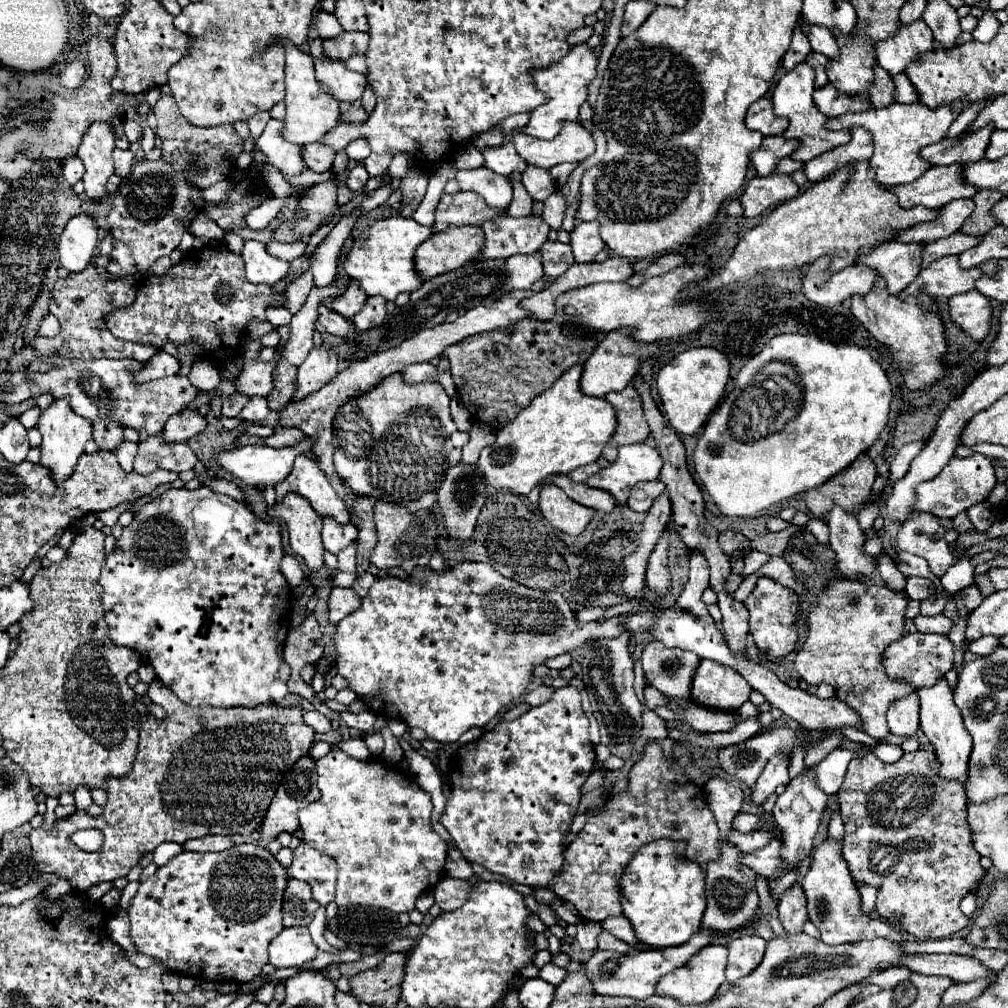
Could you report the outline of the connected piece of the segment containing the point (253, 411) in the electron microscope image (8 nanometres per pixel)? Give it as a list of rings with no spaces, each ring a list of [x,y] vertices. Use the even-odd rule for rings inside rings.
[[[253,396],[253,398],[249,398],[247,406],[241,410],[241,420],[245,420],[245,422],[261,422],[267,414],[269,414],[267,398]]]

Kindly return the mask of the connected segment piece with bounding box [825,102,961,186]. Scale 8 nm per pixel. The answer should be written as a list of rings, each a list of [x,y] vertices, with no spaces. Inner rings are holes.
[[[891,104],[887,108],[871,108],[867,112],[859,114],[845,114],[843,118],[833,118],[825,122],[827,130],[853,130],[857,126],[865,128],[873,138],[873,158],[869,160],[871,168],[875,168],[875,182],[883,186],[897,186],[897,184],[909,184],[917,180],[929,166],[919,158],[919,150],[941,142],[945,138],[947,128],[957,118],[959,106],[939,106],[939,108],[927,108],[925,104]]]

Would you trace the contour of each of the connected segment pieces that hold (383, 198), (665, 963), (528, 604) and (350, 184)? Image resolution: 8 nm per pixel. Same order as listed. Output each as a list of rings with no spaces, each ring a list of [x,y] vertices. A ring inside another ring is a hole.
[[[383,184],[383,186],[379,186],[377,190],[373,190],[373,192],[361,202],[361,210],[369,212],[369,210],[373,210],[373,208],[385,204],[385,202],[389,200],[391,192],[393,192],[393,190],[391,190],[391,184]]]
[[[699,930],[697,934],[691,936],[689,942],[681,946],[663,948],[663,950],[643,950],[639,954],[629,954],[629,956],[597,950],[585,962],[585,974],[593,984],[593,992],[599,996],[629,996],[635,1000],[645,1000],[651,994],[655,994],[655,986],[661,980],[661,976],[671,972],[675,966],[683,966],[691,958],[691,954],[707,946],[715,936],[719,934],[711,934],[711,930]]]
[[[691,552],[689,560],[689,580],[679,596],[679,600],[661,612],[641,612],[641,614],[623,614],[617,618],[609,618],[605,622],[581,622],[577,614],[571,610],[569,602],[563,594],[553,590],[537,590],[523,586],[511,578],[501,576],[489,562],[459,562],[453,568],[445,568],[443,572],[433,572],[431,568],[415,568],[407,578],[385,576],[377,578],[369,590],[369,594],[361,600],[359,610],[345,616],[337,624],[335,646],[337,646],[337,672],[349,682],[349,688],[357,694],[365,706],[383,718],[397,718],[407,724],[407,728],[421,728],[429,738],[451,744],[457,742],[463,732],[475,726],[485,726],[491,722],[507,704],[513,704],[535,680],[533,670],[547,660],[581,648],[587,642],[599,638],[615,638],[621,632],[639,634],[649,632],[655,640],[695,652],[701,658],[715,660],[719,664],[731,666],[737,670],[753,690],[759,690],[771,706],[783,710],[789,718],[797,720],[807,730],[837,730],[839,726],[859,726],[859,716],[839,702],[837,698],[819,700],[815,694],[809,694],[801,688],[791,688],[781,682],[773,670],[767,666],[753,662],[741,654],[733,654],[727,646],[723,632],[717,628],[713,618],[707,612],[701,596],[709,586],[709,566],[703,554]]]
[[[355,166],[355,168],[349,170],[349,176],[347,176],[347,188],[349,188],[351,192],[361,192],[361,190],[365,188],[367,180],[369,180],[369,174],[367,174],[365,166]]]

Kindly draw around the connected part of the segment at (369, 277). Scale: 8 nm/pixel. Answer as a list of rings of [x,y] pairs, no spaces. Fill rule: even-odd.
[[[391,216],[377,220],[367,234],[359,236],[349,254],[343,262],[345,272],[359,282],[359,286],[369,296],[383,296],[385,300],[395,300],[401,292],[413,292],[421,286],[421,276],[415,270],[415,250],[419,244],[423,244],[427,238],[431,238],[433,230],[431,226],[421,226],[413,218],[403,216]]]

